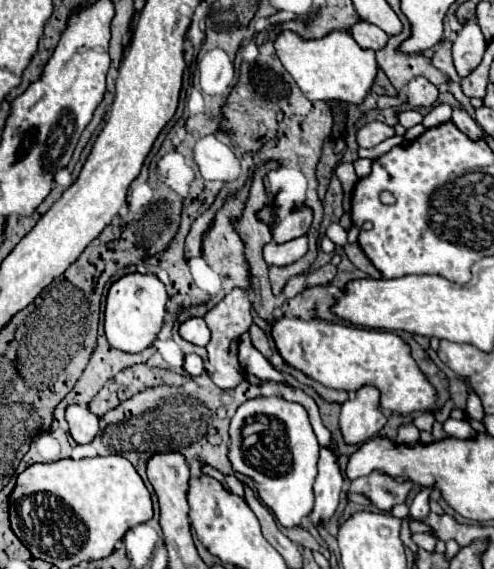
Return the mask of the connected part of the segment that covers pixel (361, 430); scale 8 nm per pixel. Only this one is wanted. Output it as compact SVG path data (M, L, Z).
M365 385L351 393L343 403L339 427L349 445L361 445L373 439L387 423L387 413L379 405L381 393L373 385Z

